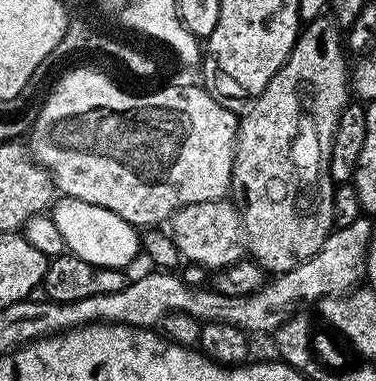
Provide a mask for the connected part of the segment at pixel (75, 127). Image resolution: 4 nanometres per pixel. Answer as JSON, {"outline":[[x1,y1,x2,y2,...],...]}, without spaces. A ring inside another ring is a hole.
{"outline":[[74,68,67,76,59,78,58,85,51,90,50,97,46,100,46,105,39,110,38,117,34,120,34,129,30,132,28,151,34,163,42,165,50,173,57,191,62,196,71,196,77,200,92,202,96,206,104,206,104,210,112,210,112,214,120,214,120,218,135,226,161,225,186,206,213,200,226,200,232,188,239,117,233,116,230,113,233,111,217,96,211,94,205,87,202,88,166,88,163,92,150,92,147,96,137,96,134,92,125,92,116,81,109,80,104,73,97,72,94,68]]}

